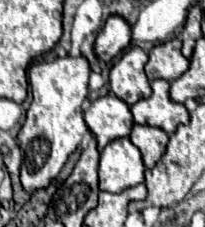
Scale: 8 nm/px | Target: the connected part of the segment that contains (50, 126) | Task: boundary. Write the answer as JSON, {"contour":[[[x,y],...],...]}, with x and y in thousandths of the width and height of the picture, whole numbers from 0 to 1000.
{"contour":[[[410,247],[166,273],[137,308],[166,441],[137,476],[127,537],[88,581],[88,626],[117,687],[98,793],[127,846],[224,828],[283,775],[332,687],[380,652],[400,599],[429,581],[420,537],[400,529],[400,449],[429,432],[429,335],[439,291]]]}

